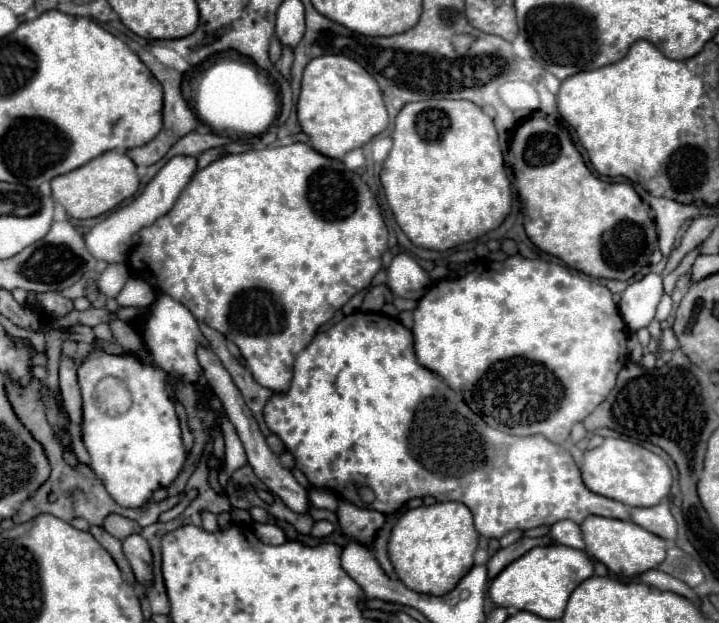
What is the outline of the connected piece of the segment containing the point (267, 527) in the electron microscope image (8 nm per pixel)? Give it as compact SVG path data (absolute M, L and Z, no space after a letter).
M254 524L254 530L256 530L256 536L264 542L264 544L284 544L286 542L286 536L282 532L280 526L276 524Z

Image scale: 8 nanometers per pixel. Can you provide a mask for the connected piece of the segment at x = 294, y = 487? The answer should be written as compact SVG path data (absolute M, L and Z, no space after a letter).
M198 348L198 360L200 360L202 368L204 368L204 376L208 378L212 390L214 390L216 396L222 400L222 406L224 406L224 410L226 410L228 420L234 424L234 428L236 428L236 432L238 432L238 436L240 436L240 440L242 440L242 444L244 444L244 450L246 450L246 456L248 456L248 464L252 466L254 474L256 474L256 476L268 486L268 490L274 492L292 512L306 514L306 512L308 512L308 504L310 504L310 502L308 502L306 488L302 488L302 486L296 482L296 478L292 476L292 472L286 470L286 468L280 464L278 456L268 448L268 444L266 444L266 440L264 440L264 436L262 436L258 424L256 424L256 420L254 420L254 416L252 416L252 412L246 408L240 390L234 386L230 374L224 370L222 362L216 358L216 354L214 354L210 348Z

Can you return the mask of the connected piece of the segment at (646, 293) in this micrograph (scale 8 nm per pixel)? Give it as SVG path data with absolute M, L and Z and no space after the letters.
M646 274L642 280L628 284L618 302L618 312L632 332L646 328L652 322L662 294L664 288L660 274Z

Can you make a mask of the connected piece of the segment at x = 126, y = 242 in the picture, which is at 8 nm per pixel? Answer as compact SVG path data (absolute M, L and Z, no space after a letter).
M174 156L174 158L170 158L158 170L158 174L152 178L152 182L146 184L142 194L134 202L117 208L109 216L100 220L88 234L84 234L86 250L96 260L124 262L128 252L130 252L130 248L132 248L132 236L138 230L150 226L154 220L158 220L158 216L164 216L174 206L174 202L178 200L180 192L186 188L186 184L190 182L192 174L196 172L196 166L198 166L198 158L196 156Z

